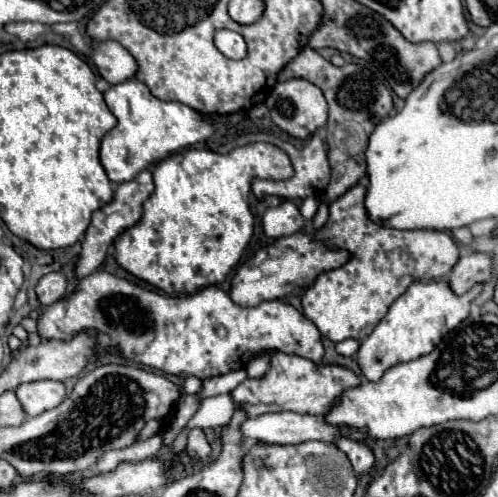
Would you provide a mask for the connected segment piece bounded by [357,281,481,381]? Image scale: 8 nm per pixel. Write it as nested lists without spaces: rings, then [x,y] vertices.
[[[433,281],[433,283],[413,283],[387,311],[387,315],[377,323],[373,333],[361,343],[357,353],[357,363],[363,371],[367,381],[379,381],[385,369],[401,363],[411,361],[421,355],[431,353],[437,343],[455,329],[467,315],[469,303],[481,293],[481,285],[475,285],[465,295],[455,295],[447,281]]]

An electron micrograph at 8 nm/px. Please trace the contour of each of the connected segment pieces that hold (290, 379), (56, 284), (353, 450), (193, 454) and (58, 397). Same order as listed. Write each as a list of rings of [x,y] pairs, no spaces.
[[[273,353],[271,369],[261,379],[245,379],[237,389],[231,391],[237,405],[247,409],[249,417],[259,417],[265,413],[309,413],[309,415],[325,415],[333,405],[341,399],[347,389],[361,385],[361,379],[343,365],[321,365],[313,363],[299,355]]]
[[[47,273],[39,279],[35,293],[41,305],[53,305],[63,297],[65,289],[67,289],[67,279],[63,273]]]
[[[347,437],[339,439],[337,441],[337,449],[341,449],[349,457],[355,475],[361,475],[363,471],[367,471],[373,465],[373,461],[375,461],[373,451],[367,445],[355,441],[355,439],[347,439]]]
[[[191,429],[189,431],[189,443],[187,443],[187,455],[201,463],[201,465],[207,465],[209,457],[211,457],[211,445],[205,437],[205,433],[201,429]]]
[[[33,381],[21,383],[15,395],[23,407],[23,413],[35,417],[47,409],[57,407],[65,397],[65,387],[59,381]]]

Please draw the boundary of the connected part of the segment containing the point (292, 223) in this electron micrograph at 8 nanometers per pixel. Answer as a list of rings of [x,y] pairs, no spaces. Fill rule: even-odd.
[[[283,201],[277,207],[271,207],[263,215],[263,231],[270,238],[277,239],[293,235],[305,227],[303,217],[295,203]]]

